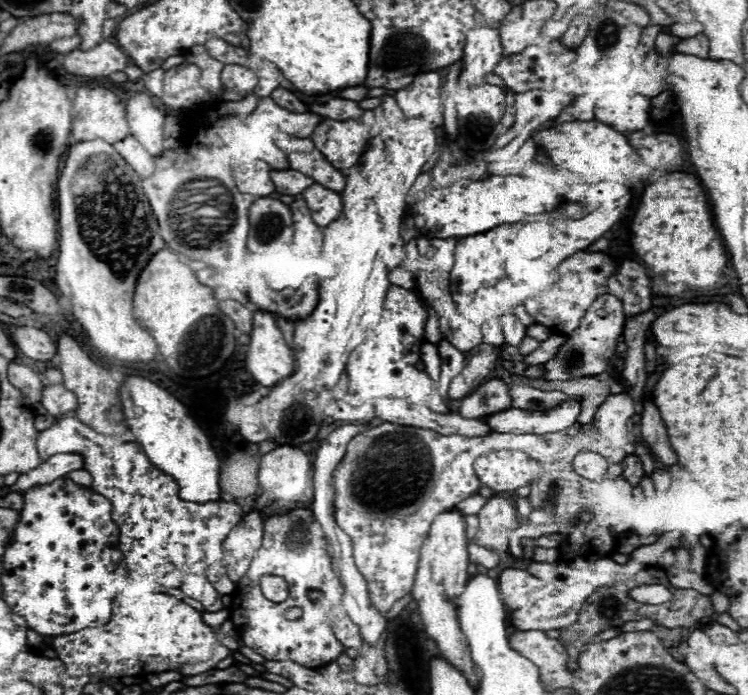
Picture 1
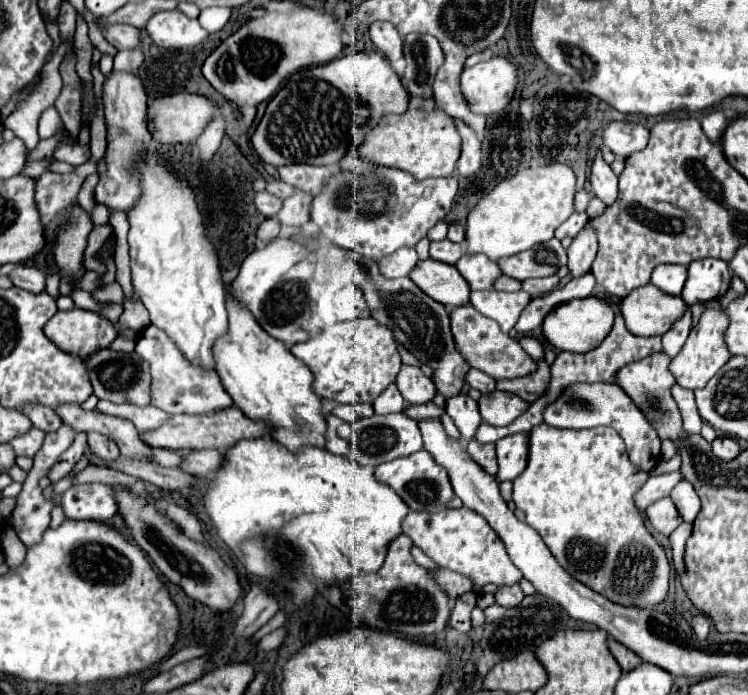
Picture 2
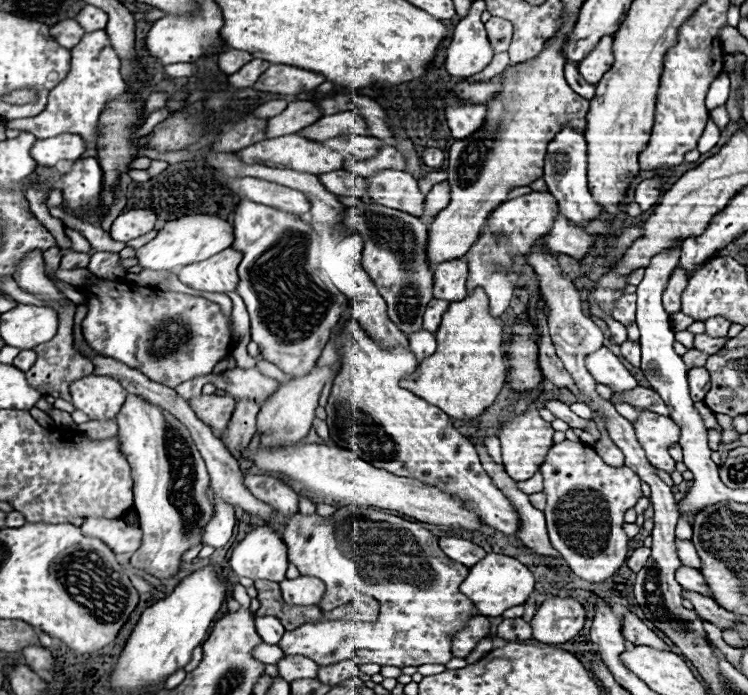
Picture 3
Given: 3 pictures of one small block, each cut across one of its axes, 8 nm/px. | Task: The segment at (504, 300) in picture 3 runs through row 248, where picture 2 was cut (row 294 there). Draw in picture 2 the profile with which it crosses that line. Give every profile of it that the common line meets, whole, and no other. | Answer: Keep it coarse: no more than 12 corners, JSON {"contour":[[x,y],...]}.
{"contour":[[472,292],[470,304],[510,332],[530,294]]}

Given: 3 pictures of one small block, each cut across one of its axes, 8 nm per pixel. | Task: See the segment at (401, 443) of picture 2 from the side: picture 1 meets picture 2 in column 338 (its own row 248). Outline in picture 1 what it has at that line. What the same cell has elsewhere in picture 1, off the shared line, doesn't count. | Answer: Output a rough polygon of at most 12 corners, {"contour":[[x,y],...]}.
{"contour":[[418,236],[424,258],[450,270],[456,240],[428,240]]}

